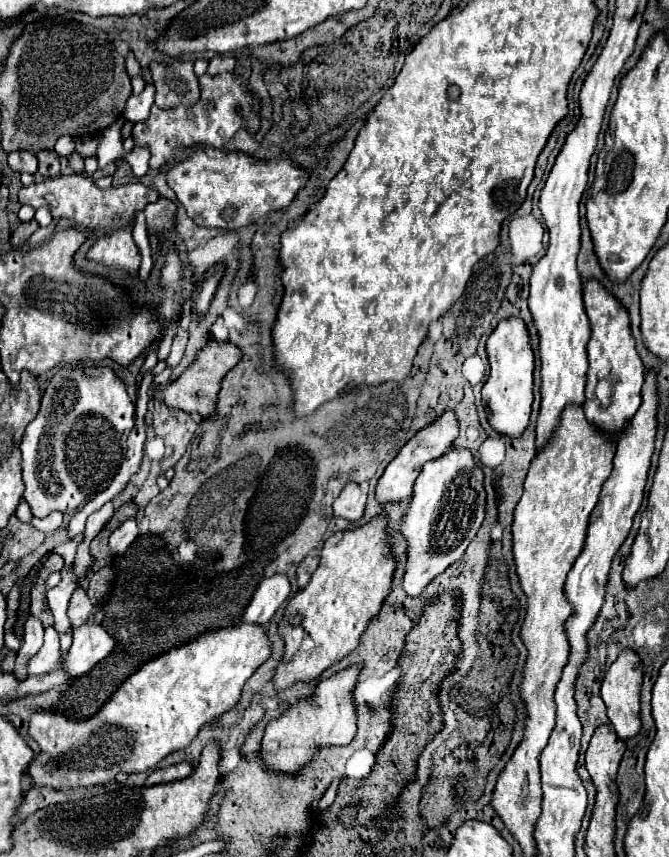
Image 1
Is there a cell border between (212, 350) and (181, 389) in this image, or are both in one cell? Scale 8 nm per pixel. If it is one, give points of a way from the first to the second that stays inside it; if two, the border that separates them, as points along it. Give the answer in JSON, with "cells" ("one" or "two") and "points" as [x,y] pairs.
{"cells":"one","points":[[194,371]]}

